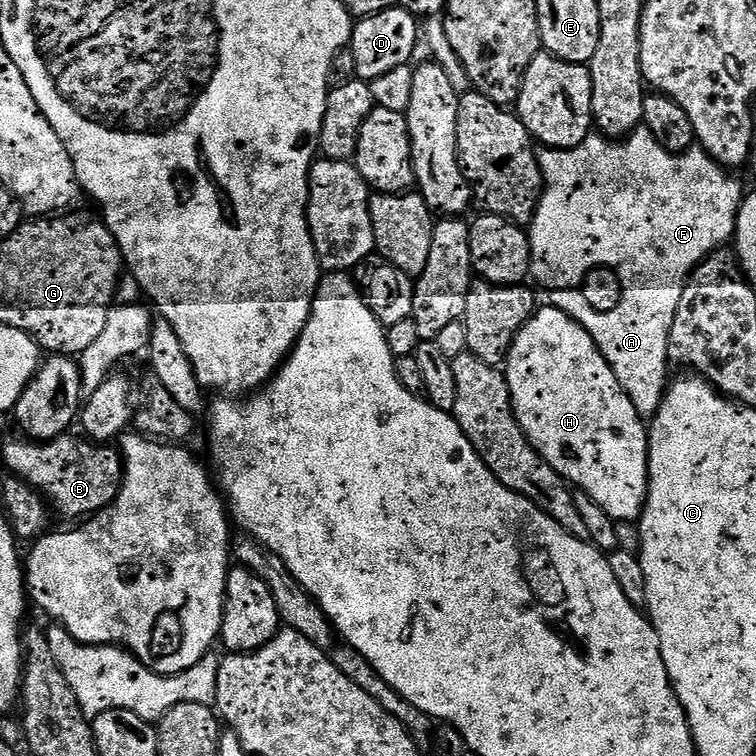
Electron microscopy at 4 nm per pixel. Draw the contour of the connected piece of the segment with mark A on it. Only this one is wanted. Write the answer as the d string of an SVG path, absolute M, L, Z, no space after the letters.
M553 289L547 296L547 303L551 307L562 310L568 317L574 318L591 334L640 416L655 416L667 391L666 376L668 368L670 369L669 336L677 310L672 308L672 312L668 312L668 308L664 308L664 312L660 312L660 316L652 316L652 320L648 320L648 316L644 316L644 320L636 320L636 304L640 304L636 296L624 297L610 313L598 312L593 308L581 289Z

